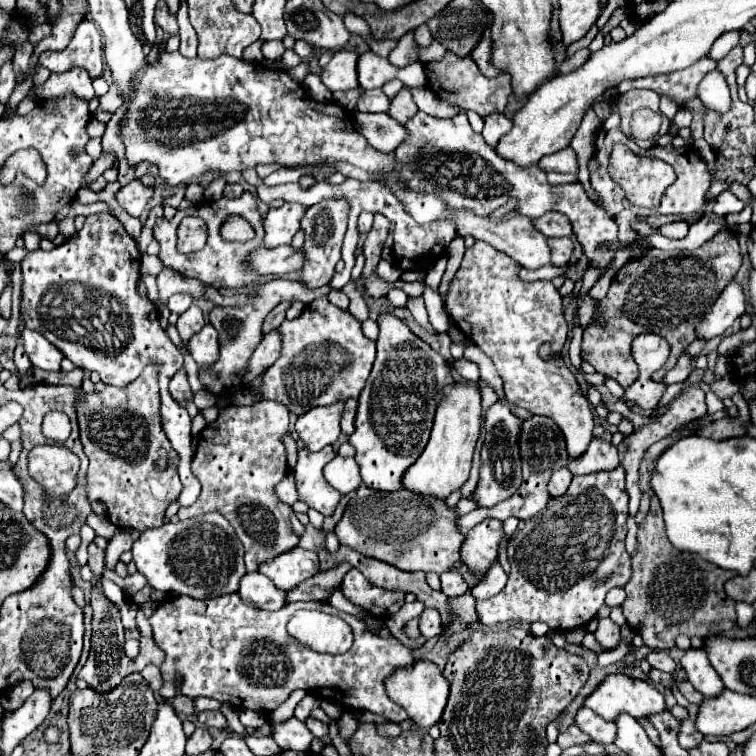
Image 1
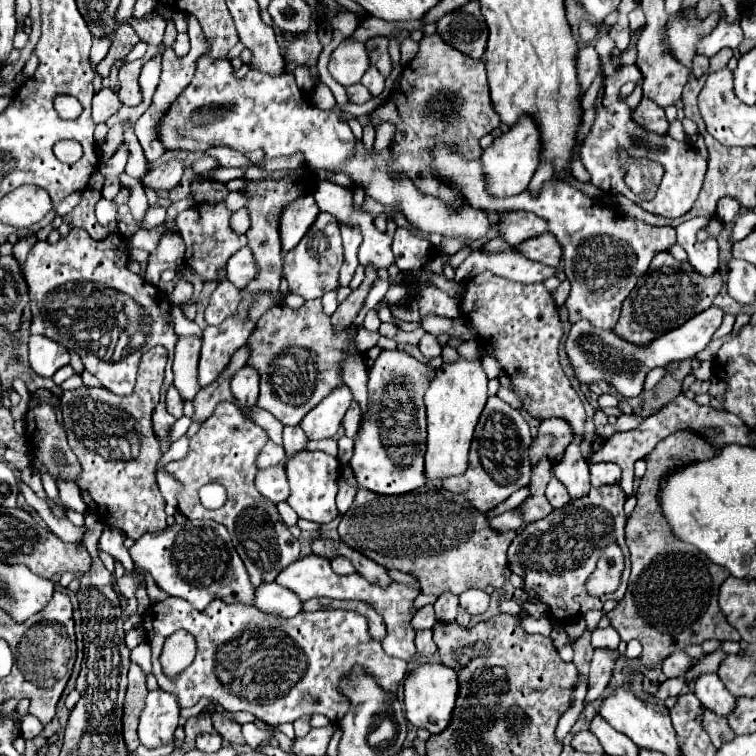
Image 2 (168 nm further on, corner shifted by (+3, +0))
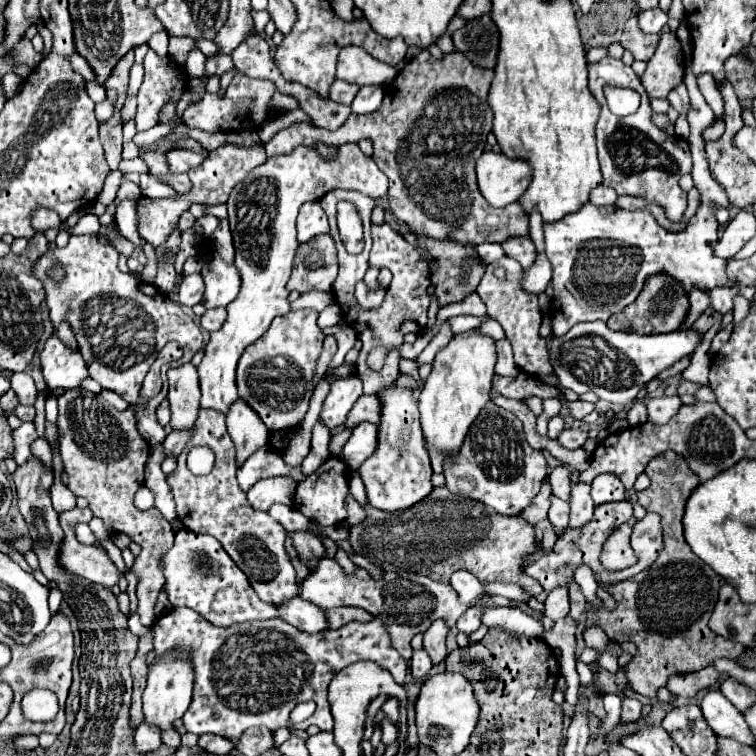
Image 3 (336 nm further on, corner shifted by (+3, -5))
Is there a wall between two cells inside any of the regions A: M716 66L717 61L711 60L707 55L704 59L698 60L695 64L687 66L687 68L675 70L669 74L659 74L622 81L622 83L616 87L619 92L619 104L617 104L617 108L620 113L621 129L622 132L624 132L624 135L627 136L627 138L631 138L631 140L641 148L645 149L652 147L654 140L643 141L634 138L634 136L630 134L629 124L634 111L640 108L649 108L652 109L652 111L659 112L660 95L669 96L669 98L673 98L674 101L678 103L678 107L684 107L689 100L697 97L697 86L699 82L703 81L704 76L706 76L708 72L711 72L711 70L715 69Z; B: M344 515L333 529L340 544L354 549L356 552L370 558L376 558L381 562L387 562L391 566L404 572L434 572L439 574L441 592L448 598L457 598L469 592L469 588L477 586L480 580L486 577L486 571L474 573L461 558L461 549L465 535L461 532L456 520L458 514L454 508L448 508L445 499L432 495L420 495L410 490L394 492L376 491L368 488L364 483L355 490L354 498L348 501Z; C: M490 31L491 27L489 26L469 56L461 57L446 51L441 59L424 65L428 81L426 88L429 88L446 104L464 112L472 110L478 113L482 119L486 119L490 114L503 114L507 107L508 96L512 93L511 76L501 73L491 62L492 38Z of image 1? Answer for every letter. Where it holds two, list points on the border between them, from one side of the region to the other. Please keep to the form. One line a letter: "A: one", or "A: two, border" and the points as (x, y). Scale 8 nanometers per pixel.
A: two, border (619, 95), (634, 88), (648, 88), (659, 95)
B: two, border (439, 575), (455, 567), (460, 577), (469, 587)
C: two, border (468, 56), (488, 77), (500, 73)

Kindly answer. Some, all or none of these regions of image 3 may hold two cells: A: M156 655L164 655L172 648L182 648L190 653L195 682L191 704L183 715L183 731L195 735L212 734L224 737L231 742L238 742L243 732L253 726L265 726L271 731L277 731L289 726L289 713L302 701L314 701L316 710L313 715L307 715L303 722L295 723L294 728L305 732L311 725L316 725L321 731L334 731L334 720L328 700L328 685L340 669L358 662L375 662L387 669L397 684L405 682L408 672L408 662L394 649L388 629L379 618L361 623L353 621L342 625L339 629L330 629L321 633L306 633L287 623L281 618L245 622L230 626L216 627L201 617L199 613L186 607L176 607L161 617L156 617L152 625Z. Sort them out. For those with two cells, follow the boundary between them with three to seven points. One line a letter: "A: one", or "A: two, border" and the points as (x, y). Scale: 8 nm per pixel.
A: one

